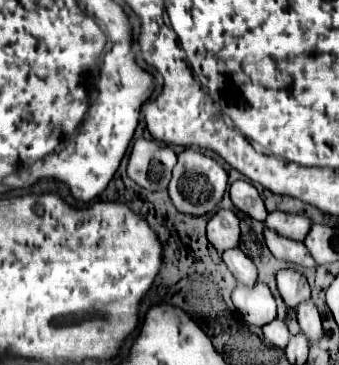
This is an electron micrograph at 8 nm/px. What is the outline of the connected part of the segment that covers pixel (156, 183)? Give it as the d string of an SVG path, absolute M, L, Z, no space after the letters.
M138 139L128 159L128 177L148 191L162 191L168 187L176 153L170 145Z

